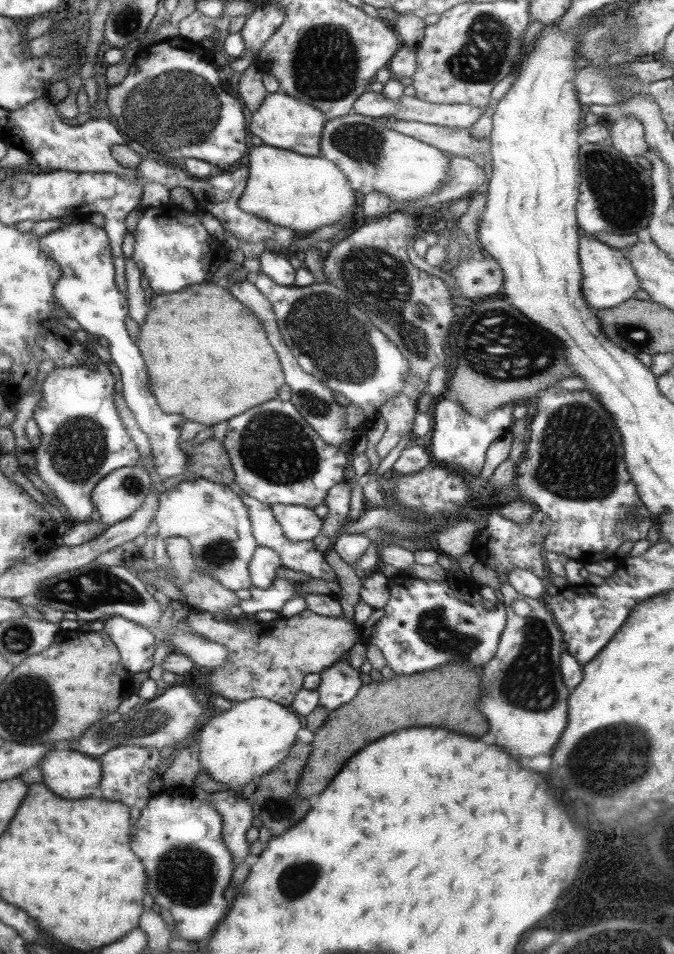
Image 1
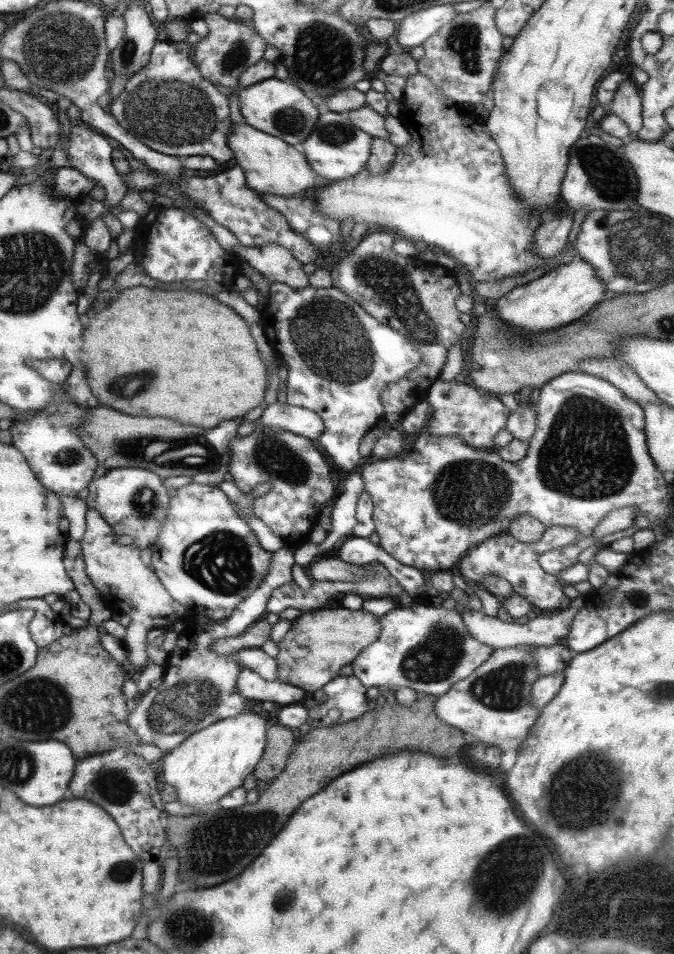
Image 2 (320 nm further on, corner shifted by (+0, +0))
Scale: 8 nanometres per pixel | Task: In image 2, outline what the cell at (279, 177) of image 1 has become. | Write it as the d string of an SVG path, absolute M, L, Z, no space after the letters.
M230 122L231 130L227 136L227 147L233 153L235 166L243 171L245 186L249 190L258 194L259 197L261 194L273 194L281 198L291 198L291 196L306 196L315 188L319 188L314 185L311 169L298 147L285 144L283 140L265 132L259 132L247 124Z

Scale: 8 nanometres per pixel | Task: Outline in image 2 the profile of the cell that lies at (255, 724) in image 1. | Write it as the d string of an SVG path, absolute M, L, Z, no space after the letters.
M255 707L194 732L176 748L164 753L161 764L163 782L172 786L176 800L189 808L198 809L211 802L217 803L222 796L241 787L245 776L254 771L265 748L265 729L268 726Z

